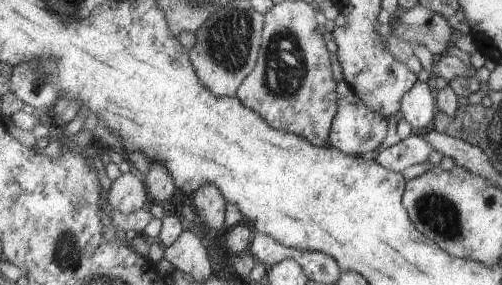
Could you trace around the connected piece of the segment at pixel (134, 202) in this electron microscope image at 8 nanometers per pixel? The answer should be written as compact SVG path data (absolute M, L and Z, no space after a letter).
M134 170L113 181L105 199L113 209L124 214L135 213L151 203L144 178Z

